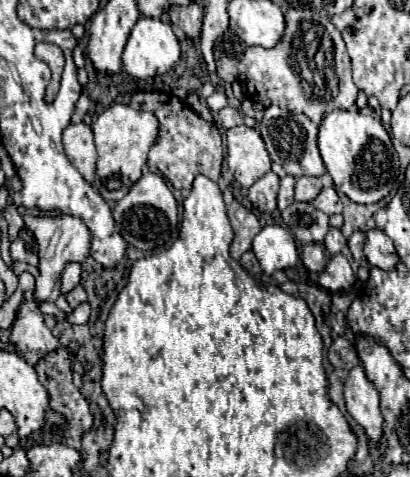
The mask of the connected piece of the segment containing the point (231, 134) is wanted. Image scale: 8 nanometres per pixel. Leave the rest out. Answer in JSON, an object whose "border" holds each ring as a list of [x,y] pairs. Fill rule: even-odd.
{"border":[[[238,125],[228,129],[228,167],[242,187],[254,185],[270,171],[270,155],[260,133],[252,127]]]}

